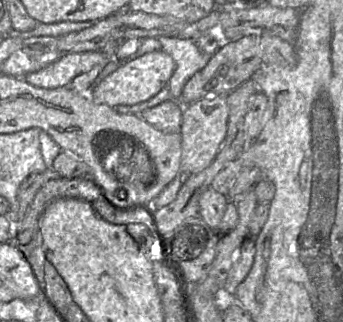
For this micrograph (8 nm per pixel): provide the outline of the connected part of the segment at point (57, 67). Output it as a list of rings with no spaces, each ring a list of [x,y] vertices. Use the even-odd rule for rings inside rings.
[[[103,51],[62,54],[52,64],[37,72],[27,74],[23,79],[31,85],[42,88],[69,86],[76,76],[88,72],[95,65],[109,60]]]

